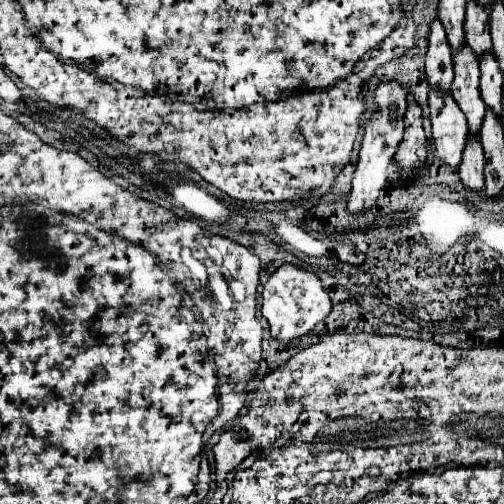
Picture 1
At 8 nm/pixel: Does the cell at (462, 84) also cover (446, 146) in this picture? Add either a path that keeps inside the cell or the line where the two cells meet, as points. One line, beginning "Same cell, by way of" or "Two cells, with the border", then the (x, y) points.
Two cells, with the border (450, 91), (453, 95), (453, 98), (455, 98), (455, 102), (459, 105), (459, 108), (463, 110), (464, 115), (467, 117), (468, 135)

